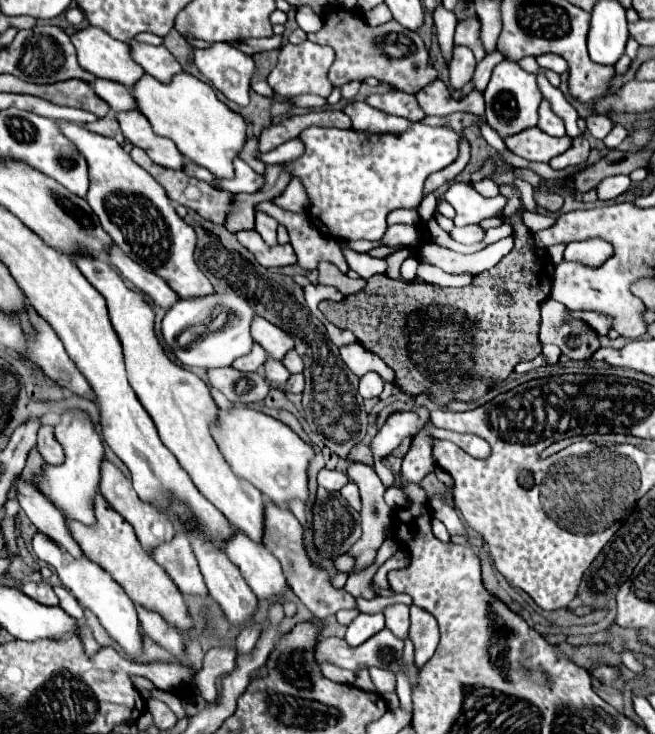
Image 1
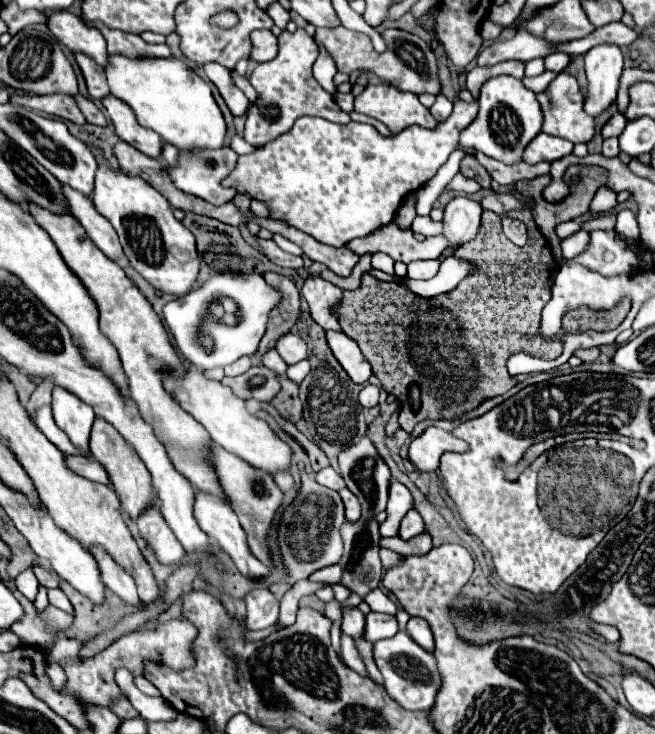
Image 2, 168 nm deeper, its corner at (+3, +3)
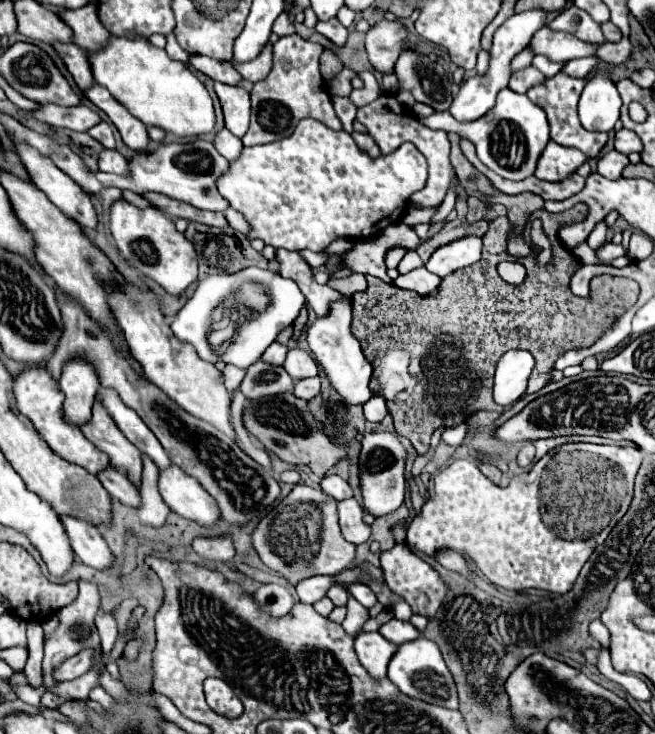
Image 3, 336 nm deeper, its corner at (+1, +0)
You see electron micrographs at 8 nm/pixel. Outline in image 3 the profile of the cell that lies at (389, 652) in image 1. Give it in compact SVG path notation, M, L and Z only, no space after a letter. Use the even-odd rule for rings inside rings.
M421 637L409 643L399 645L399 651L393 655L391 663L389 663L389 679L399 687L399 691L403 691L409 697L433 703L433 705L441 705L447 709L457 709L459 707L459 699L457 699L457 687L453 681L453 675L449 673L439 647Z

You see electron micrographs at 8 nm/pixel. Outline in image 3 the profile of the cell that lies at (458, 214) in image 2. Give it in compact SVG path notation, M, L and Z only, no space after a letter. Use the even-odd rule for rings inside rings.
M475 235L463 237L459 241L453 241L445 247L439 247L431 259L427 261L427 271L439 275L441 279L449 273L469 267L481 259L481 239Z

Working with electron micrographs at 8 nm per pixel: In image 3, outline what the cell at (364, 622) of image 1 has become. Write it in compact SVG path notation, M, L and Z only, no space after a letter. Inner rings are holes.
M399 619L387 621L387 623L379 629L379 633L381 633L385 639L389 639L389 641L393 641L393 643L397 643L397 645L421 637L421 633L419 633L409 621L399 621Z

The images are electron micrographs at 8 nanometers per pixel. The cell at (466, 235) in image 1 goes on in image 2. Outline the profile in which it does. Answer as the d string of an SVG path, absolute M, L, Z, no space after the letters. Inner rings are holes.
M387 224L385 228L379 228L373 236L369 238L357 238L345 244L347 248L353 248L357 254L365 252L385 252L393 260L401 260L405 264L413 260L429 260L429 258L439 258L441 252L445 250L445 236L437 234L431 238L425 238L423 242L415 240L412 229L403 230L401 226Z

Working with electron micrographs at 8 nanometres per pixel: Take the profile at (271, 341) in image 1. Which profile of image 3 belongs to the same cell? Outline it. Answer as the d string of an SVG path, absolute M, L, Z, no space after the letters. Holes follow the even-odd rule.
M295 347L287 353L287 361L283 363L283 367L291 375L293 381L319 375L319 369L317 369L317 363L315 363L313 355L305 349L299 349L299 347Z

